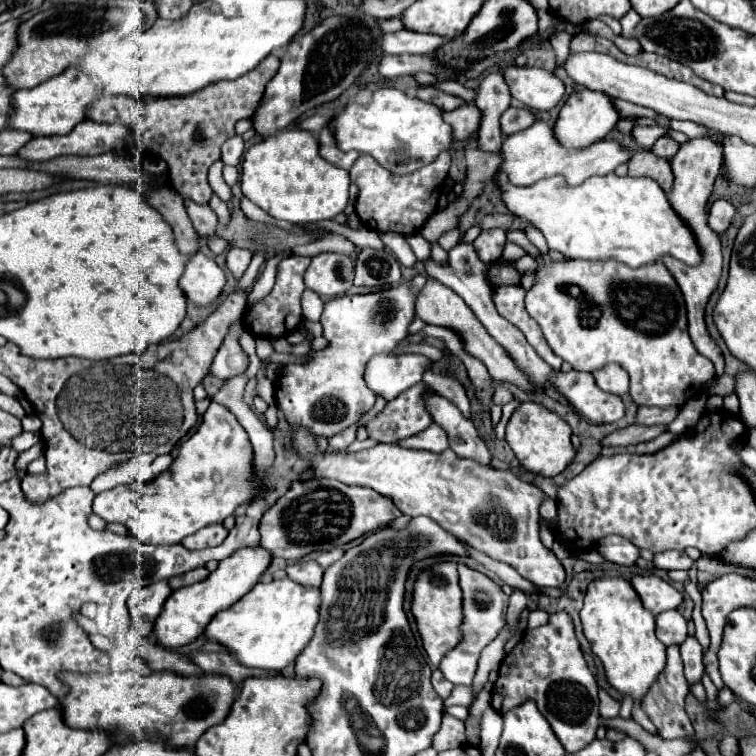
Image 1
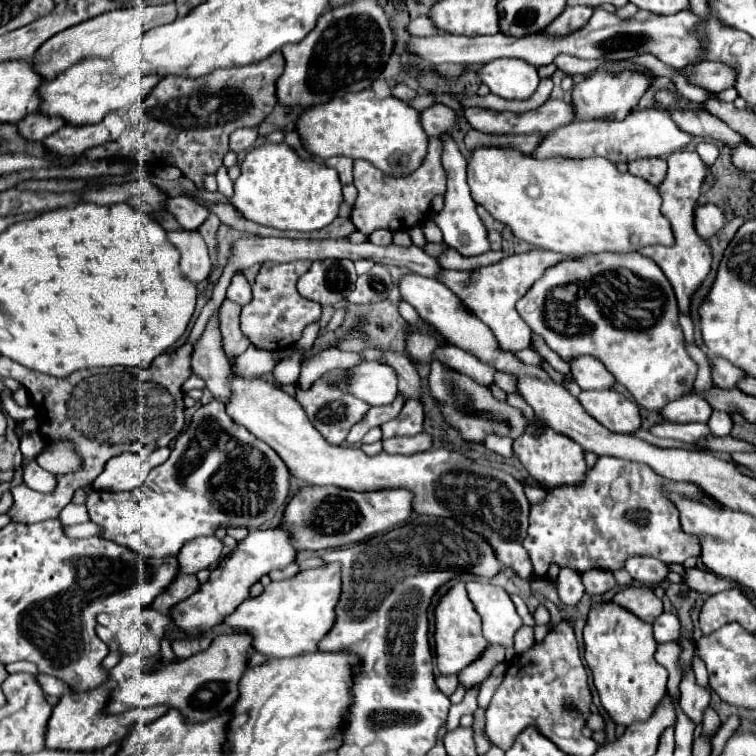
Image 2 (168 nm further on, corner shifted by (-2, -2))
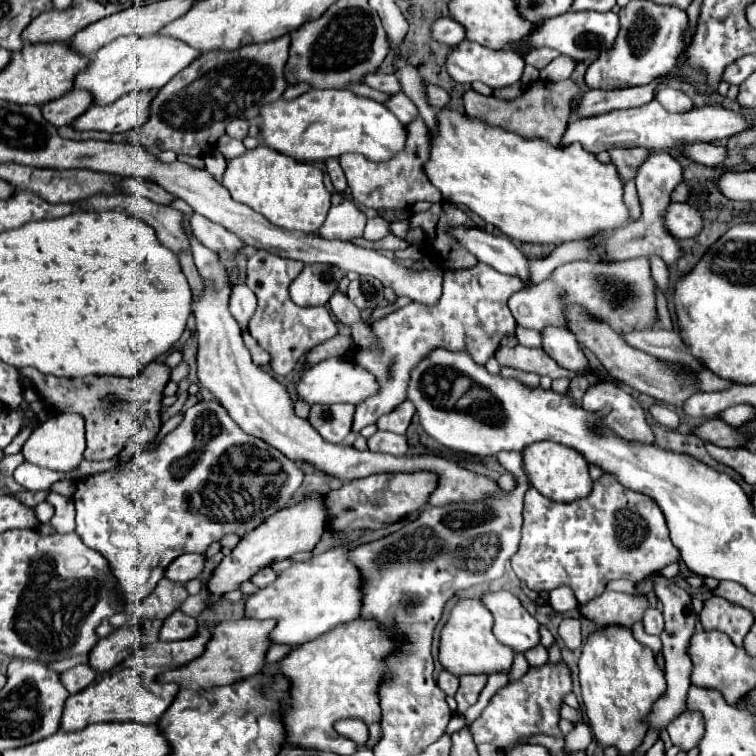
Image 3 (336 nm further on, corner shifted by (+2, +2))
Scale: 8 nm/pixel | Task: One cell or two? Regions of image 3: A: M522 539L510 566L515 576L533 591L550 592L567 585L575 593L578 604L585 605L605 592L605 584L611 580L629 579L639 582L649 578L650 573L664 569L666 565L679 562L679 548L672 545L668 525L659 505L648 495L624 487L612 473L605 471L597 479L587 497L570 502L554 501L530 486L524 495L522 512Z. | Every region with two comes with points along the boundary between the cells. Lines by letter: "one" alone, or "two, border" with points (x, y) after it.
A: one

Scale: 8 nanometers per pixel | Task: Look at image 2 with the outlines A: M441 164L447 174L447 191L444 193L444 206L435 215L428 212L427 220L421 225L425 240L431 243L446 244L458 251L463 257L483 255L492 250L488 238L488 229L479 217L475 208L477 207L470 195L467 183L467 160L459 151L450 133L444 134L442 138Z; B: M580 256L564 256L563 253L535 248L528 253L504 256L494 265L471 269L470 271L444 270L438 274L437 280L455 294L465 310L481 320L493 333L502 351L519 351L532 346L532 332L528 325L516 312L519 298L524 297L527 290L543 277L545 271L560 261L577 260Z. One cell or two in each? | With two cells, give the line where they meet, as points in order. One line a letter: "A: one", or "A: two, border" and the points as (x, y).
A: two, border (427, 220), (431, 220), (439, 229), (442, 234), (443, 243)
B: one

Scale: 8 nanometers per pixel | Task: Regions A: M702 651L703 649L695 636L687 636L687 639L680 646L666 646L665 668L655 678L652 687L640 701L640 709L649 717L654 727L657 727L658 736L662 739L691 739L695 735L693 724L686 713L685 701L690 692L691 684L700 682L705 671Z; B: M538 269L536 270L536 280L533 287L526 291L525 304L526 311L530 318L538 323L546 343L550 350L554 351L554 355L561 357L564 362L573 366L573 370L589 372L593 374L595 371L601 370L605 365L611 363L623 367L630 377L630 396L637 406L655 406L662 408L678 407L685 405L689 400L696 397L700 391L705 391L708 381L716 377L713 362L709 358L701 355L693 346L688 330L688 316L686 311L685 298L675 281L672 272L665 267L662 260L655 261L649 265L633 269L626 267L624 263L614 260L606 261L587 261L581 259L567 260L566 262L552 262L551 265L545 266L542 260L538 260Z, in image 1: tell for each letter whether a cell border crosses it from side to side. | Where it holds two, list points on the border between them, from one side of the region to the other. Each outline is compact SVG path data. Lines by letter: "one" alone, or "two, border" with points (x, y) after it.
A: two, border (680, 646), (679, 654), (683, 666), (683, 674), (690, 685)
B: one

